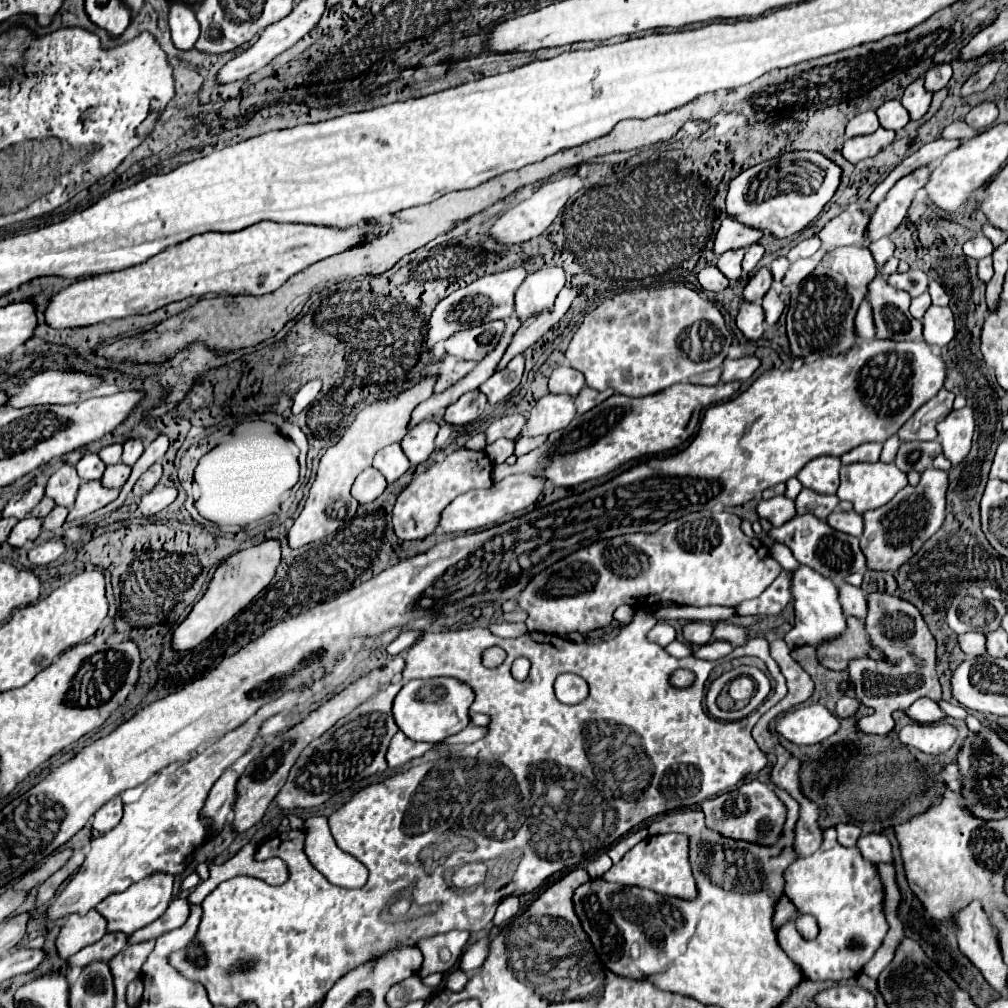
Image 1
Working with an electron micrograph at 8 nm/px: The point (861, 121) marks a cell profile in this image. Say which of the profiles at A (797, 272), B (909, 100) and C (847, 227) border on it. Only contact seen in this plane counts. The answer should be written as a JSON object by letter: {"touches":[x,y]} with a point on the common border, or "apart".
{"A":"apart","B":"apart","C":"apart"}

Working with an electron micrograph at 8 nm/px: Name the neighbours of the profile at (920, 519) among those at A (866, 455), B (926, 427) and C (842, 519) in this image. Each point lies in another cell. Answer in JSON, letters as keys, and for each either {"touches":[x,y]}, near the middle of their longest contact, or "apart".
{"A":"apart","B":"apart","C":{"touches":[863,525]}}

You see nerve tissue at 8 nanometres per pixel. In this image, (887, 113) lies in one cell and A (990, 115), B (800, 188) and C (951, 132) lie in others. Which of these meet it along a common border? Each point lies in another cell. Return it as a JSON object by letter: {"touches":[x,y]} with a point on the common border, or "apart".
{"A":"apart","B":"apart","C":"apart"}

